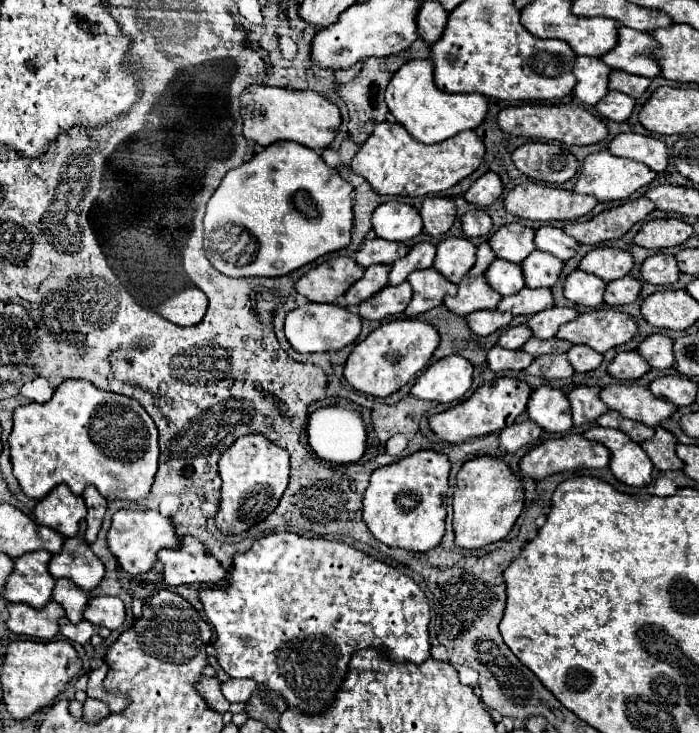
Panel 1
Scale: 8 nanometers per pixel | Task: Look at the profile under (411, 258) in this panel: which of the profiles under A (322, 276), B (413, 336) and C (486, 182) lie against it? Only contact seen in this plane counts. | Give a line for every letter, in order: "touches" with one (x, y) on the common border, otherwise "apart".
A: apart
B: apart
C: apart

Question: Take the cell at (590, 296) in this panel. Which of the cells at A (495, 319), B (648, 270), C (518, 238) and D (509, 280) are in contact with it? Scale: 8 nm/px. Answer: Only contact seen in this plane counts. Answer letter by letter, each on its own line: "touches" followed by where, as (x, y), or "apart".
A: apart
B: apart
C: apart
D: apart

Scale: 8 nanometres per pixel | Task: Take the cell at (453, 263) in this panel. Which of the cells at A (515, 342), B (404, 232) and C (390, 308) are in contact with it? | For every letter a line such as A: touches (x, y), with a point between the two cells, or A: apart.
A: apart
B: apart
C: apart

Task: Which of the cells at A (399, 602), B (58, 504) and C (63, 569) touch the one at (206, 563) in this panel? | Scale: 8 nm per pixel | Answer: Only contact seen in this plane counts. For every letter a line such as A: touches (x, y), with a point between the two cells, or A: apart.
A: touches (220, 582)
B: apart
C: apart

